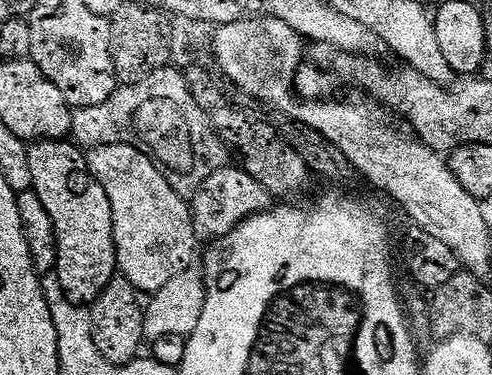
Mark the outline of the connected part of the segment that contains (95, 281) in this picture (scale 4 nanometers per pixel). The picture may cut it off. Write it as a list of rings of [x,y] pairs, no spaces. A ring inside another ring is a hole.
[[[72,143],[67,149],[67,173],[33,177],[33,183],[48,207],[55,224],[57,251],[63,254],[63,270],[57,273],[57,280],[73,294],[94,302],[117,277],[117,271],[111,267],[111,248],[115,246],[117,230],[113,207],[107,209],[111,197],[103,197],[105,189],[99,189],[91,175],[87,177],[87,169],[79,169],[84,159],[85,155],[73,151]]]

